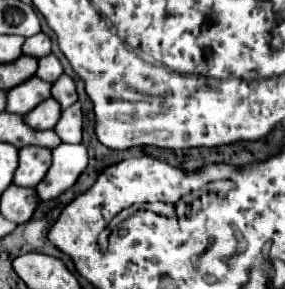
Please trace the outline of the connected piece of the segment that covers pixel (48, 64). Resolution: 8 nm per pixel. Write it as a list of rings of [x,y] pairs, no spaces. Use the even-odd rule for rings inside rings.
[[[51,53],[47,57],[41,57],[39,59],[39,67],[37,67],[37,77],[41,77],[43,81],[49,81],[49,83],[55,83],[59,79],[59,75],[63,73],[63,67],[59,63],[59,59]]]

